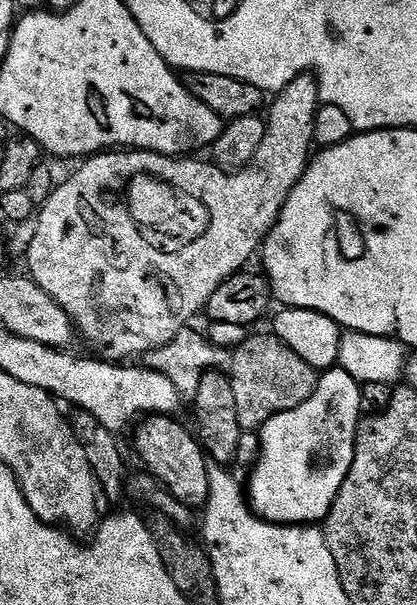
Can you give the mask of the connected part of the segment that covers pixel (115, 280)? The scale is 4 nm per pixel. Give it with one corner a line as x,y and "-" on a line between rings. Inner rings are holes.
300,75
293,79
293,83
289,83
285,88
279,92
279,94
274,98
275,101
271,105
271,114
266,114
265,120
267,123
267,130
265,131
265,139
261,143
261,147
257,147
257,155
255,156
254,161
251,162
250,165
246,165
244,169
238,171
228,171
225,169
220,169
218,165
212,163
210,160
207,161
195,161
199,160
196,159
194,156
191,155
184,155
181,157
167,157
163,153
147,153
143,149
132,149
130,151
104,151
101,153
96,153
94,157
86,158
82,162
83,165
80,167
79,170
76,171
75,174
72,175
71,178
68,179
67,182
56,184
55,190
51,193
51,198
48,199
47,202
38,210
37,213
37,220
34,222
35,225
35,234
31,237
31,242
27,245
27,269
26,272
29,274
32,281
35,281
41,287
41,291
45,291
55,300
57,304
64,309
65,312
69,316
71,316
71,323
75,326
76,330
81,334
81,337
84,337
85,340
88,341
91,345
103,345
99,349
98,356
102,358
104,361
109,361
112,363
123,363
126,362
128,359
135,359
131,357
138,357
142,358
147,353
153,351
155,348
160,348
163,345
169,343
171,339
178,332
182,331
183,329
188,328
192,324
194,317
198,315
198,313
202,314
204,310
207,308
207,304
209,303
209,299
213,295
215,291
217,291
217,287
221,287
221,283
225,283
237,272
240,272
244,268
243,265
246,263
247,260
250,259
251,256
258,254
260,252
261,246
264,241
266,241
267,236
271,234
271,229
277,223
277,219
281,215
281,211
285,207
285,203
289,199
289,195
293,191
293,187
297,187
297,183
301,179
301,175
307,169
307,162
311,160
313,156
313,148
311,149
311,144
314,146
317,141
317,114
319,111
319,106
321,104
319,99
319,83
315,80
314,76
311,75
-
134,177
156,177
159,181
164,181
167,184
167,189
163,185
155,186
153,182
147,181
144,185
127,185
130,183
-
147,197
156,197
157,200
163,201
167,197
167,205
163,205
158,209
157,206
151,205
151,201

